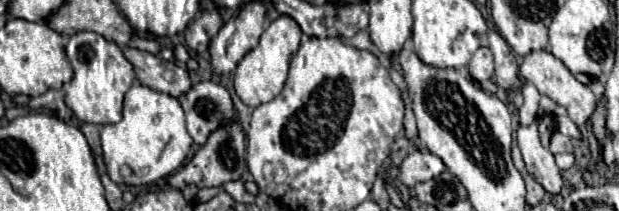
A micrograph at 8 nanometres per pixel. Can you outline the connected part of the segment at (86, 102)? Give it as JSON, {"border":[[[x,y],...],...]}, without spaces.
{"border":[[[79,32],[69,38],[65,50],[75,72],[73,80],[63,86],[65,104],[81,122],[91,122],[91,124],[119,122],[122,119],[125,93],[135,82],[133,66],[123,56],[121,48],[115,42],[107,41],[95,32]]]}

